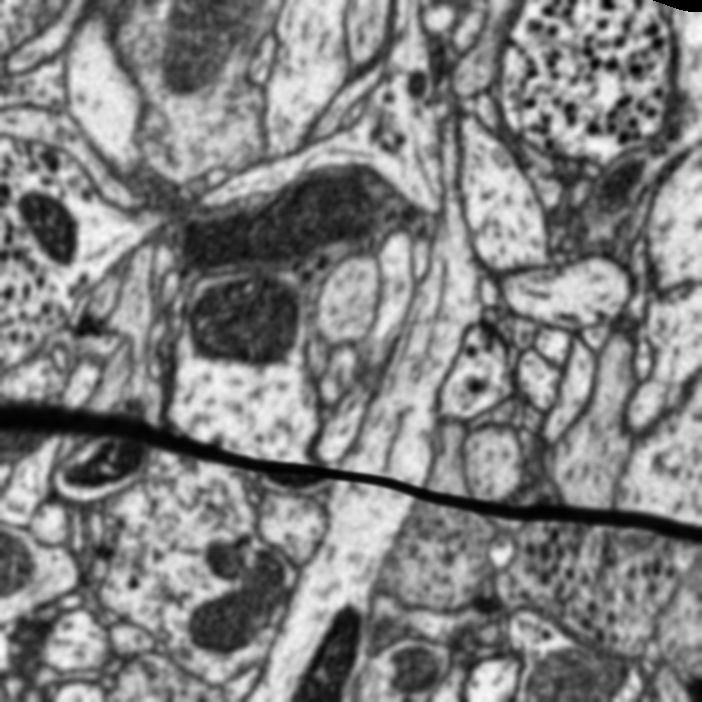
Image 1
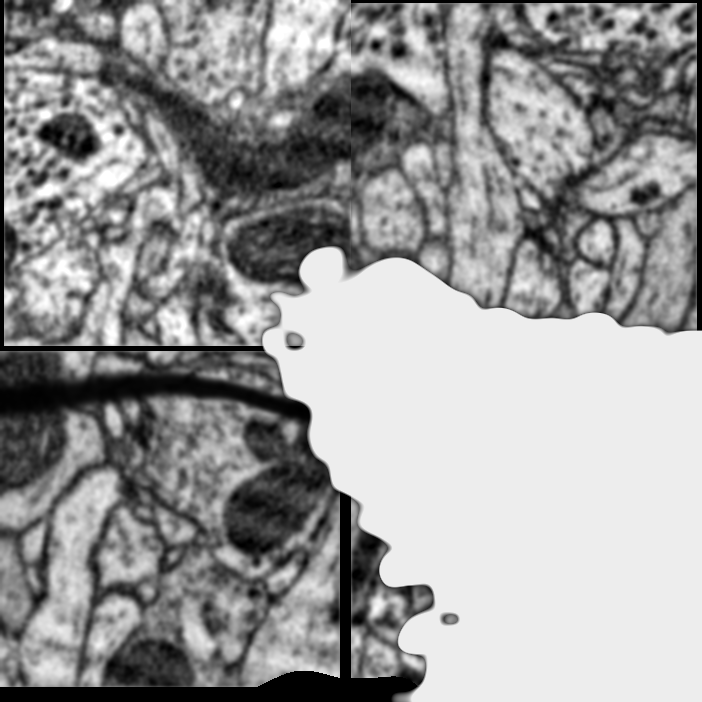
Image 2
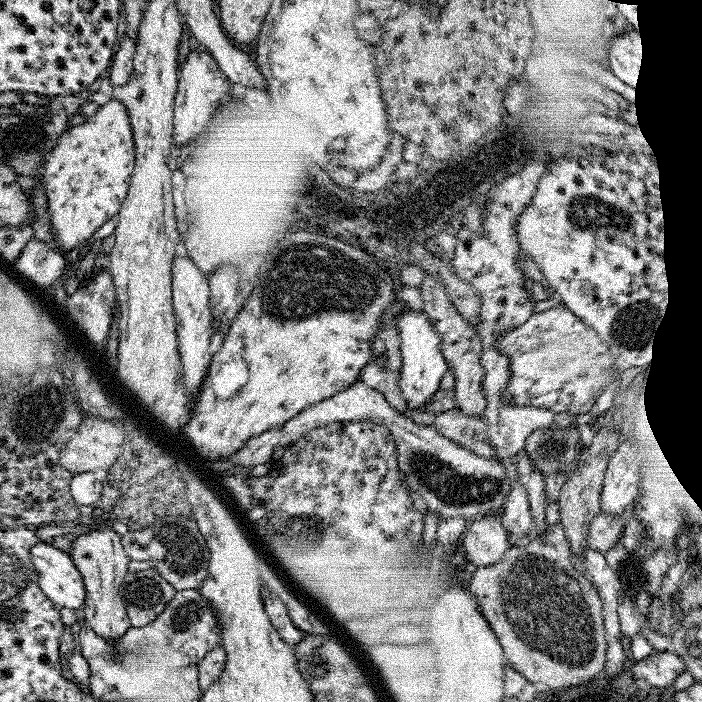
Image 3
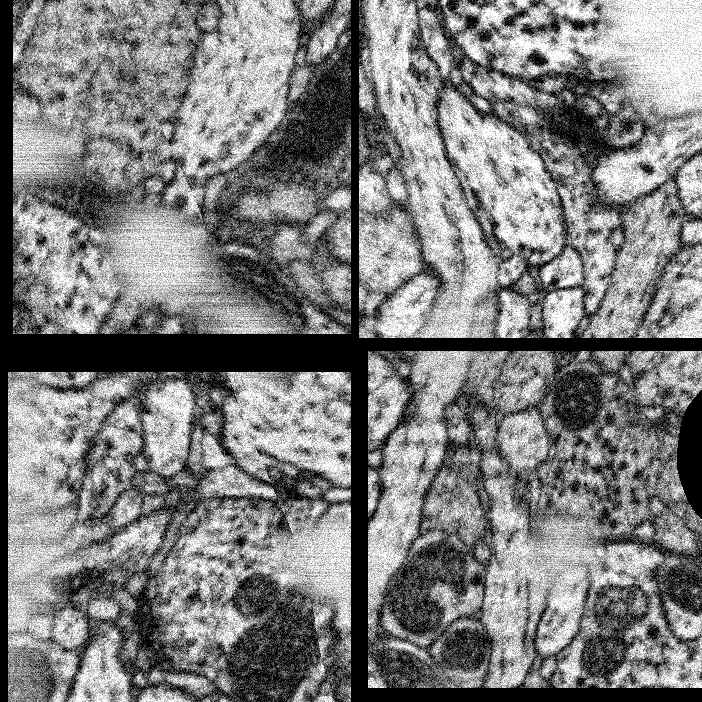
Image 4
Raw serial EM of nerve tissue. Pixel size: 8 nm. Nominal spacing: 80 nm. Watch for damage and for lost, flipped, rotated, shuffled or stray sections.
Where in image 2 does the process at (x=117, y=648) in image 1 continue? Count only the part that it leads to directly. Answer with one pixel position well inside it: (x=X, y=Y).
(x=175, y=529)

